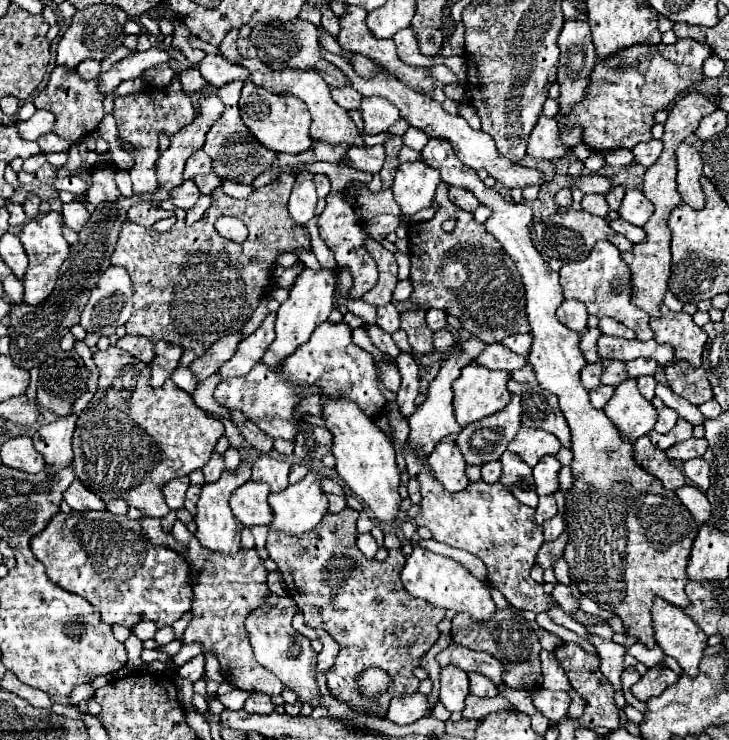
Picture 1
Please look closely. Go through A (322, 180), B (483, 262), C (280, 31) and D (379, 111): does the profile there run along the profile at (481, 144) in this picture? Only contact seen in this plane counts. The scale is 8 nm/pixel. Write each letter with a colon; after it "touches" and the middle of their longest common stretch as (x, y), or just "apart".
A: apart
B: apart
C: touches (334, 65)
D: touches (385, 99)

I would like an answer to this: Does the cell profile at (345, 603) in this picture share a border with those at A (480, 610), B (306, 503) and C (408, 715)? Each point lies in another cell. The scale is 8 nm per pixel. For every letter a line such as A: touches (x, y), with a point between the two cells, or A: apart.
A: touches (412, 593)
B: touches (302, 533)
C: touches (395, 696)

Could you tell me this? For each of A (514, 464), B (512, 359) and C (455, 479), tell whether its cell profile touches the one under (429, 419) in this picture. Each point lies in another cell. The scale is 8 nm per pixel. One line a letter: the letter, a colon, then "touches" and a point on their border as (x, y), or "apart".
A: apart
B: touches (480, 353)
C: touches (439, 441)

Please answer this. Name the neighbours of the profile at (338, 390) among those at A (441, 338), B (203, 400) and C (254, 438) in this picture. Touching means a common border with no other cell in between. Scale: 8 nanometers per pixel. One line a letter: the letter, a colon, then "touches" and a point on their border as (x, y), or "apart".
A: apart
B: touches (217, 401)
C: touches (253, 423)

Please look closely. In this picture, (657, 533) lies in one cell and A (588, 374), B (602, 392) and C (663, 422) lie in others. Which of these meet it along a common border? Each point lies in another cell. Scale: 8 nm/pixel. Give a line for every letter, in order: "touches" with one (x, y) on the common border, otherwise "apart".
A: touches (579, 378)
B: touches (591, 403)
C: apart

